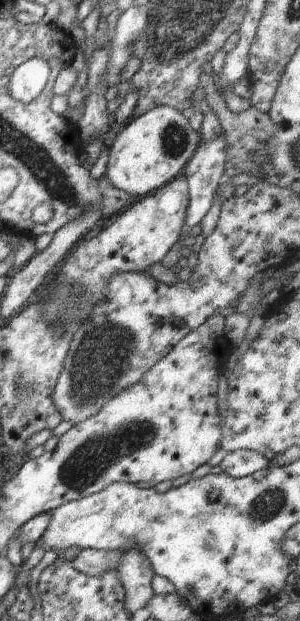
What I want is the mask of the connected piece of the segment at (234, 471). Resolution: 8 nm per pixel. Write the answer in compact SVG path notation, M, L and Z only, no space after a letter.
M239 449L227 453L218 465L223 473L233 478L240 479L252 475L254 472L263 470L263 468L267 468L269 463L269 460L261 453Z

